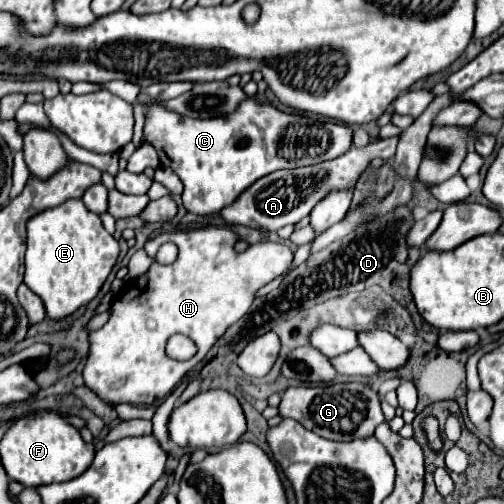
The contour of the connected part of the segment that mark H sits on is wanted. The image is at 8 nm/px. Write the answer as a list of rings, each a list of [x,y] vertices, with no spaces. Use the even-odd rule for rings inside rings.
[[[204,227],[204,229],[194,229],[194,231],[160,233],[152,239],[148,239],[144,249],[148,251],[150,257],[154,257],[158,247],[166,241],[174,241],[178,245],[178,249],[180,249],[178,259],[172,265],[152,263],[150,269],[142,277],[130,281],[114,297],[114,301],[110,305],[108,323],[88,335],[90,355],[88,355],[82,375],[84,375],[86,387],[92,389],[106,403],[154,405],[154,403],[166,399],[170,395],[170,391],[174,391],[176,385],[184,379],[184,375],[206,357],[210,347],[224,335],[224,331],[248,311],[248,307],[256,299],[258,289],[264,287],[266,283],[270,283],[276,275],[282,275],[292,263],[292,251],[288,247],[284,247],[282,243],[274,243],[274,241],[256,243],[248,251],[238,253],[236,243],[240,241],[240,237],[232,229],[226,229],[226,227]],[[174,333],[182,333],[198,345],[198,353],[192,359],[174,361],[166,355],[166,351],[164,351],[166,341]]]

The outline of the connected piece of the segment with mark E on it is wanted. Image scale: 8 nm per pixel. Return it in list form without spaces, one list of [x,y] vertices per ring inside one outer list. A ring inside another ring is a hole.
[[[70,199],[50,211],[40,211],[26,223],[28,251],[24,283],[42,297],[46,315],[62,319],[96,297],[118,259],[118,241],[102,227],[96,213],[88,211],[82,199]]]

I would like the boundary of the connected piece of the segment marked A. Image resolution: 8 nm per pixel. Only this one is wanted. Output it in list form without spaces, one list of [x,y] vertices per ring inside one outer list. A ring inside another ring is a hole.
[[[398,137],[390,139],[378,139],[374,143],[368,143],[366,147],[352,147],[348,153],[318,163],[310,167],[298,167],[298,169],[280,169],[274,171],[262,179],[258,179],[252,187],[248,187],[232,205],[224,207],[220,211],[220,217],[226,223],[236,223],[236,225],[246,225],[258,231],[278,231],[286,225],[294,225],[306,215],[310,215],[312,207],[324,199],[324,195],[332,191],[350,191],[356,187],[360,177],[364,175],[366,167],[370,165],[372,159],[388,159],[396,153]]]

